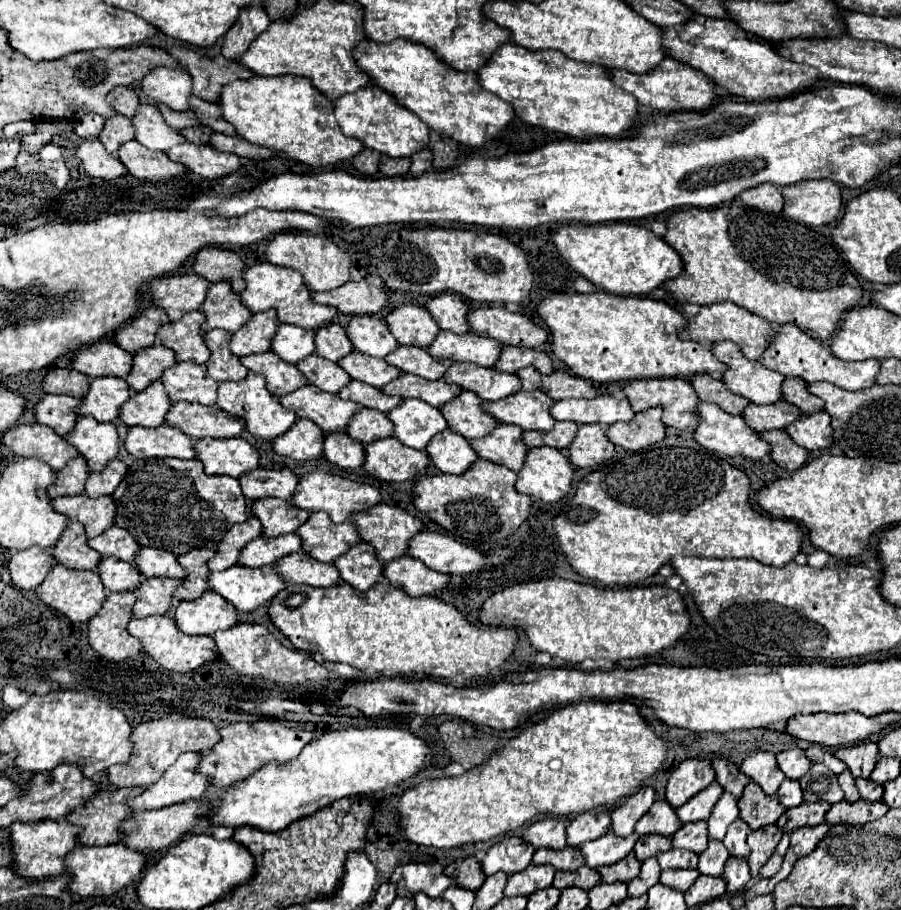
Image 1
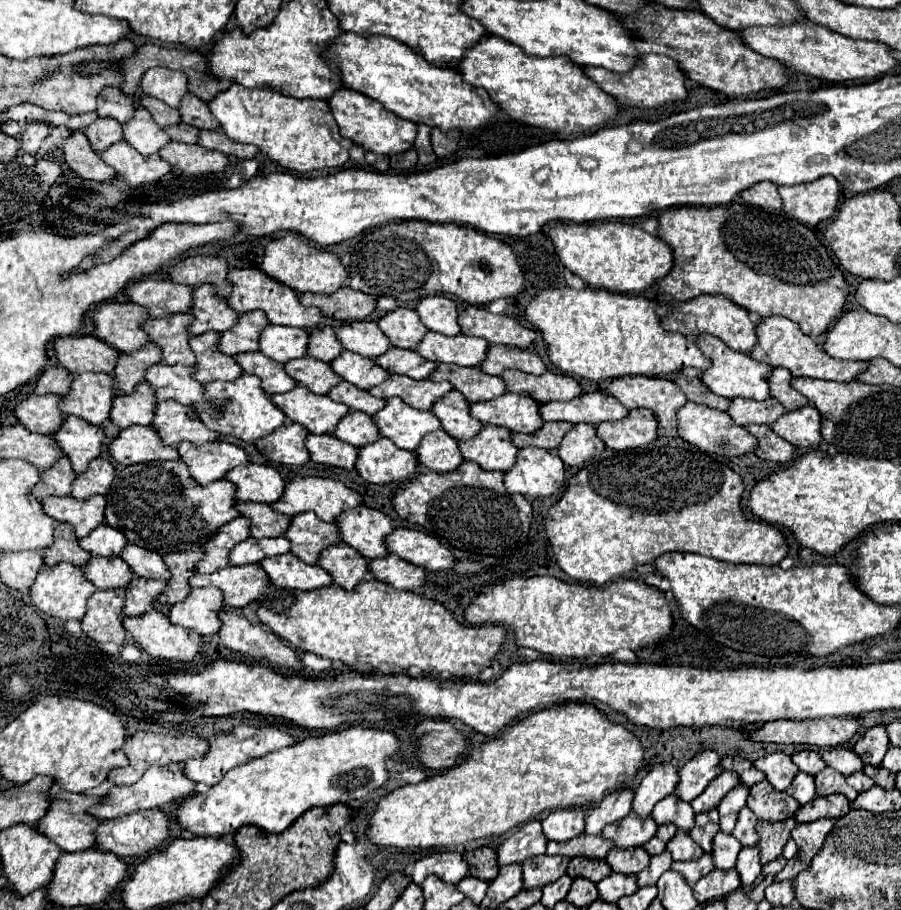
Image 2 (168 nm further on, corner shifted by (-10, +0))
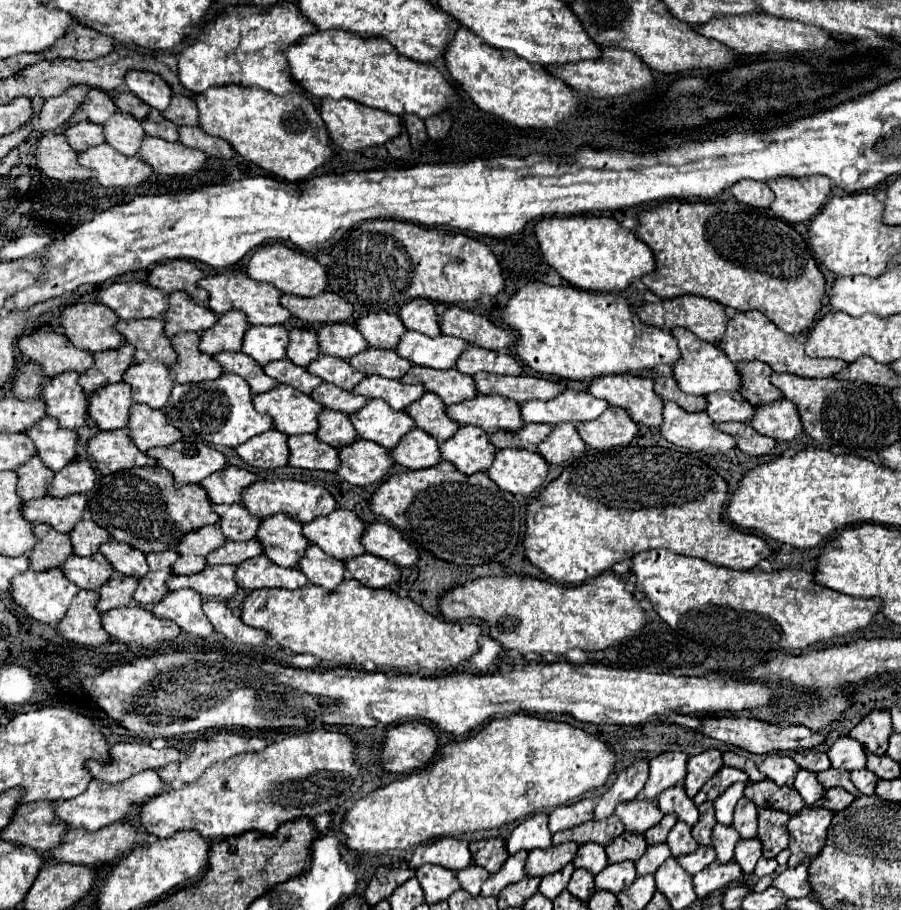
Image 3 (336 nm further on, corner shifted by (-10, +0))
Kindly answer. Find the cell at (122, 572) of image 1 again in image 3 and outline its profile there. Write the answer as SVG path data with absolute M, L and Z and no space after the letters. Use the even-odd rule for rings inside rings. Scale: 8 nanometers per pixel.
M101 554L87 558L71 556L61 564L61 570L73 584L85 590L97 590L113 574L113 568L109 568L109 562Z

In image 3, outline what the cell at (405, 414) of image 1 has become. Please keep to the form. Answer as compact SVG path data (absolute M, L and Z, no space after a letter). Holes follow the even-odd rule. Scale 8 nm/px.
M367 400L361 410L349 414L349 420L363 440L371 440L383 448L397 446L397 440L415 428L413 420L405 412L393 412L383 400Z

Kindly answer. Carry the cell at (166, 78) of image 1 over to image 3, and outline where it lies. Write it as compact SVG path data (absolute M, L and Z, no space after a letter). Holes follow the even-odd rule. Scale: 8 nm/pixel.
M129 70L125 74L125 86L129 88L129 92L133 92L137 98L141 98L141 102L145 102L151 108L157 108L161 112L169 106L169 100L173 94L171 88L165 84L165 80L161 80L161 76L157 76L155 72Z

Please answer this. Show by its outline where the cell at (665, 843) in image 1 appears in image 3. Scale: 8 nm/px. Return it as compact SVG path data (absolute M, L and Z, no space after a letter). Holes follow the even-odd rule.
M665 814L663 820L661 820L657 826L649 828L649 830L643 834L645 840L647 840L647 844L661 844L661 842L665 842L665 840L667 840L667 834L669 834L669 830L675 826L675 822L677 822L677 816L675 816L675 814Z

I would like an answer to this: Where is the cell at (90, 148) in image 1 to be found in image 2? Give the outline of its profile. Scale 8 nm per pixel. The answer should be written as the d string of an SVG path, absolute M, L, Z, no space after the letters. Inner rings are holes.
M73 132L67 138L63 146L63 158L81 178L87 180L107 182L117 176L115 168L111 168L101 160L101 154L93 150L89 138L83 132Z

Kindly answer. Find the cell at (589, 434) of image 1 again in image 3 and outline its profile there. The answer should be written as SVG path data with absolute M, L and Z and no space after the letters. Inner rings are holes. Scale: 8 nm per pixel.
M557 424L551 434L537 446L537 452L547 460L547 464L563 464L579 456L585 448L585 442L579 438L573 424Z

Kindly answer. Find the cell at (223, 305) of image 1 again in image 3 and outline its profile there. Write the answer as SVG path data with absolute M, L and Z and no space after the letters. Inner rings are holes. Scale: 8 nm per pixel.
M173 292L169 294L169 308L165 312L165 336L175 336L175 332L203 332L205 328L211 328L217 322L217 314L213 314L209 308L195 304L189 300L185 292Z

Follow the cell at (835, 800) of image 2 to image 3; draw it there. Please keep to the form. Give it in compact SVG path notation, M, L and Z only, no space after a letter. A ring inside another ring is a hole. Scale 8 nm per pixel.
M829 788L829 790L825 790L825 794L813 806L837 812L837 810L845 810L853 800L855 800L855 796L849 794L847 790L843 790L843 788Z

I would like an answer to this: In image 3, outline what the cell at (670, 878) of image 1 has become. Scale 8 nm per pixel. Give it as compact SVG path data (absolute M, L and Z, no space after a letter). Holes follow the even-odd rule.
M699 846L693 854L685 854L677 860L689 874L697 874L703 868L707 868L711 862L715 862L715 850L711 846Z

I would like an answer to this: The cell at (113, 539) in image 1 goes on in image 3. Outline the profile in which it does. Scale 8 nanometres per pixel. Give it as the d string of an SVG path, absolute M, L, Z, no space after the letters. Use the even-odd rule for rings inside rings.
M79 520L69 532L69 538L73 544L75 556L93 556L97 548L111 536L97 524L93 524L93 520Z

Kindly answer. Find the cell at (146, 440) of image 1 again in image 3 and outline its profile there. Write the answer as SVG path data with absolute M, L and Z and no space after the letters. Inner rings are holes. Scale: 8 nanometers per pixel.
M125 428L99 432L87 442L87 452L91 456L93 466L105 476L121 470L129 470L135 466L155 466L145 452L133 448L129 444L129 436Z

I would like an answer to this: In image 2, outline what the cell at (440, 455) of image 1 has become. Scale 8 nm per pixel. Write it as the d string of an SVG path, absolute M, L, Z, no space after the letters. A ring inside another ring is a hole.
M443 430L431 432L415 450L419 462L433 472L455 472L463 464L459 442Z

